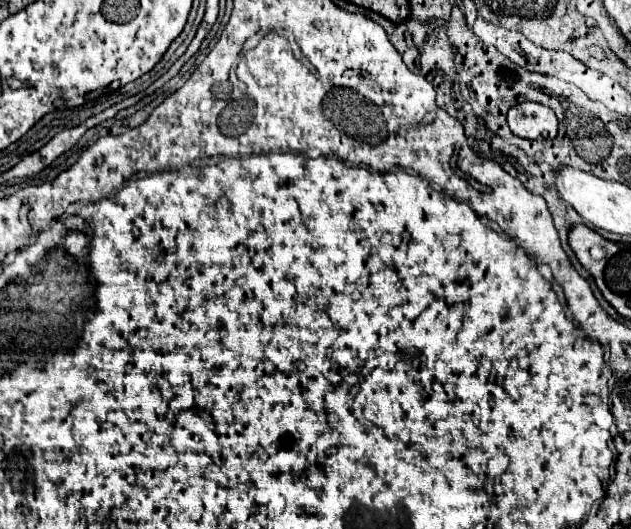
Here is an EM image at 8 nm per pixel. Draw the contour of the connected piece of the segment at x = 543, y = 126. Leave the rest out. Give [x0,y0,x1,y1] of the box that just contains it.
[509,103,557,139]

